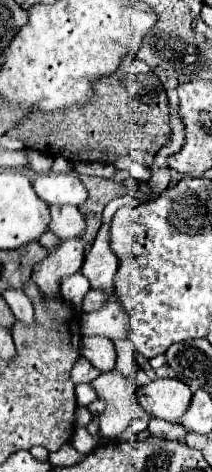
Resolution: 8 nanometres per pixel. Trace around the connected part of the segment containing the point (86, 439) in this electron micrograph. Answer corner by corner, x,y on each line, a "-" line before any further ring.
76,426
74,434
72,434
72,446
80,452
80,454
88,454
98,446
98,438
94,438
86,428

